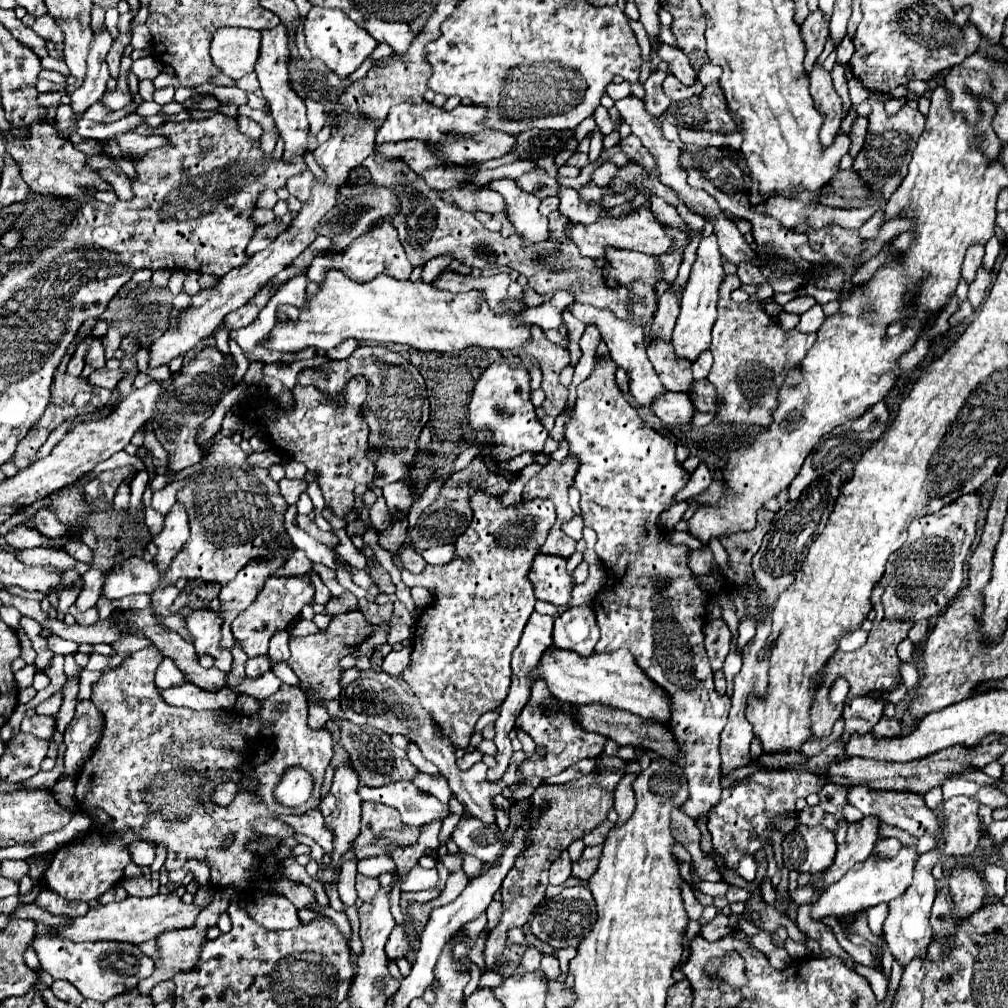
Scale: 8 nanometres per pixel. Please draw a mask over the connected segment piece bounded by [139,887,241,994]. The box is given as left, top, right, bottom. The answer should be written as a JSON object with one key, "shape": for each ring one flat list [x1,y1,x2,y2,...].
{"shape":[[227,887,227,889,219,890,215,892,215,898,213,902,199,914,199,918,195,920,195,926,191,928,183,928,183,930,171,930,171,932,165,932,165,934,159,934,157,938,157,944,159,944,159,950,161,950,161,962,155,964,155,972,149,976,149,978,143,978,139,982,139,992,141,994,147,994,155,984,159,984,161,980,169,980,169,978,175,978,175,974,179,972,185,972,185,970,193,970,199,962,199,950,203,946,203,942,207,940,207,928,209,926,215,926,217,924,217,918,219,914,230,905,231,900,241,894,241,891]]}

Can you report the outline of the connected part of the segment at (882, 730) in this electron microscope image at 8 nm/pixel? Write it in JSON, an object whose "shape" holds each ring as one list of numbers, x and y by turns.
{"shape":[[883,716,883,718,875,724,873,734,877,734,879,738,881,738,881,736,887,736,887,738,891,738,891,736,899,736,899,734,901,734,901,724,899,724,895,718,887,718,887,716]]}

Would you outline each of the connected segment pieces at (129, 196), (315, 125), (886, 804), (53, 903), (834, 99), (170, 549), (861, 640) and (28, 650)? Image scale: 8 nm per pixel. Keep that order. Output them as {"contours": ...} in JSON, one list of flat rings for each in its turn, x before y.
{"contours":[[[99,170,101,176,113,186,113,192,119,196,119,200,133,200,135,194,131,190,131,180,125,174,115,174,111,170]],[[305,98,304,102,307,110,307,119,310,124,311,138,315,140,317,133,325,124,325,111,323,106,315,102,313,98]],[[851,786,849,804,859,808,865,816,875,814,879,816,881,822,907,830,911,836,925,836,925,834,935,836,941,830,941,822,937,814,931,808,927,808,923,796,913,794,913,792,885,792,885,790,871,790,867,786]],[[43,888,43,890,39,892,39,896,35,898,35,902,37,902,41,908,45,908,47,912,55,914,55,916,75,918,75,916,87,914,87,910,89,910,89,904,85,904,85,902,67,902,67,900,63,900,59,894,55,894,53,890,47,890,47,888]],[[821,64,813,66,813,72,809,74,811,82,811,96,815,100,815,106,825,114,825,124,821,128,821,144,829,146,833,142,833,136,839,132,843,110,841,110,841,96,833,88,831,72,827,72]],[[181,502,173,504,173,508,165,514,165,528,161,534,153,538,159,552,155,556,155,562,161,570,167,570,173,556,181,550,185,540,189,538,189,522,187,522,187,508,181,506]],[[853,630,851,634,843,634,843,638,839,638,839,650,843,650,843,652,857,650,865,644,865,640,867,640,867,632]],[[22,634,21,636,18,636,22,641,20,642,21,646,21,656,27,664,34,664,35,658,36,658,36,652,33,650,31,643,29,639,27,638,26,634]]]}

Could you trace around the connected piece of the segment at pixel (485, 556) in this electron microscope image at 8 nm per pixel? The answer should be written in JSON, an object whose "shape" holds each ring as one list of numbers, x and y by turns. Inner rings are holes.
{"shape":[[475,492,475,496,471,498,471,508,473,508,473,522,469,524,469,528,463,532,463,536,455,542,455,558,445,564,445,566,427,566,421,574,411,574,403,564,401,564,401,558,399,554,393,554,393,562,395,566,399,568,401,572,401,580,407,584,407,586,425,586,431,594,433,594,433,602,427,606,427,610,419,616,417,620,417,628,415,628,415,642,413,642,413,652,411,652,411,662,409,666,403,670,403,680,409,684,409,688,419,696,421,700,421,706,431,710,433,716,435,716,435,722,443,728,443,732,451,738,451,742,455,744,455,748,467,748,469,746,469,740,471,740,471,734,475,730,475,724,477,720,489,712,489,710,495,710,503,704,503,700,507,698,509,694,509,686,511,686,511,652,513,648,517,646,519,638,521,638,521,632,533,612,533,606,537,602,535,594,533,594,533,586,531,586,531,580,527,580,527,570,531,570,531,562,535,560,535,554,539,554,539,548,543,546,545,538,547,538,547,532,551,530,551,526,555,524,555,510,553,510,553,502,551,500,543,500,543,498,535,498,531,502,517,502,515,506,503,506,501,504,501,494,487,494,487,492],[463,558,469,558,471,562,465,562]]}

